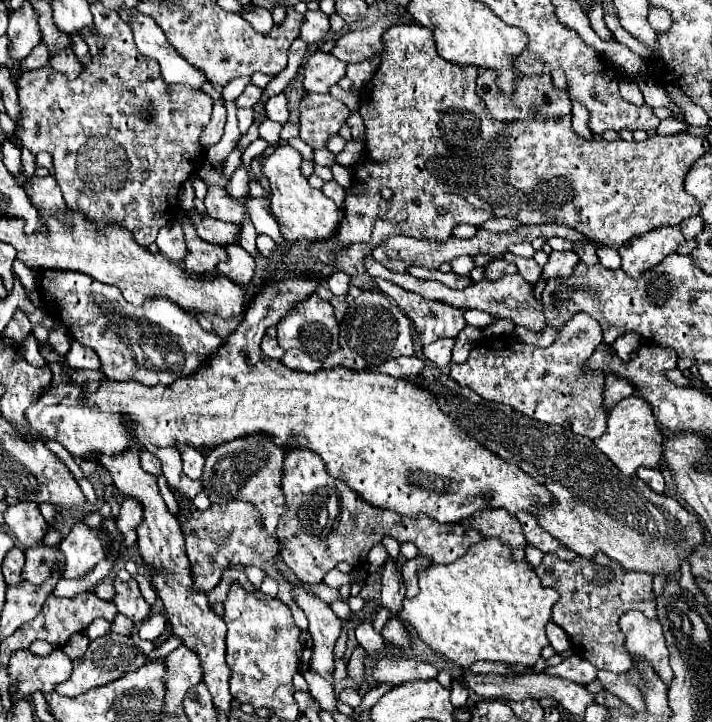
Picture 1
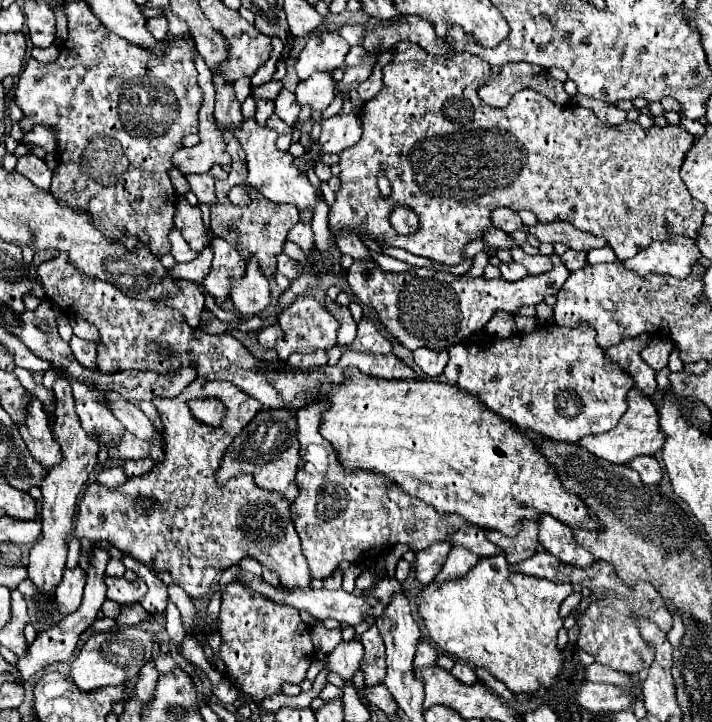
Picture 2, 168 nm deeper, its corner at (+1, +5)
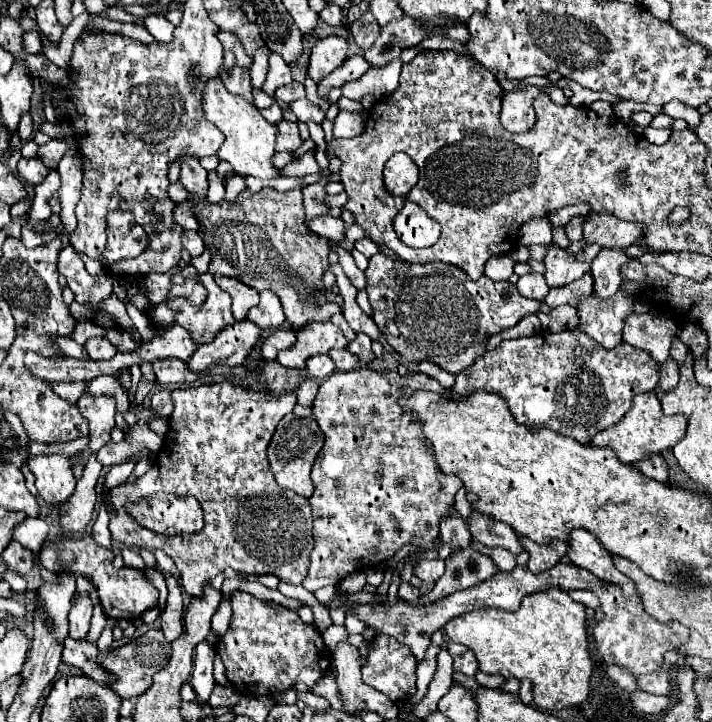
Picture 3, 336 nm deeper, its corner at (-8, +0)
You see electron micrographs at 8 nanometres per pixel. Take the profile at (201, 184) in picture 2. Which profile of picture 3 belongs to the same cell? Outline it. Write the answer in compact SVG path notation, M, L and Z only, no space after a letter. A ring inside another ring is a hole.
M181 157L181 185L195 195L205 197L207 193L207 171L201 167L199 159L195 157Z

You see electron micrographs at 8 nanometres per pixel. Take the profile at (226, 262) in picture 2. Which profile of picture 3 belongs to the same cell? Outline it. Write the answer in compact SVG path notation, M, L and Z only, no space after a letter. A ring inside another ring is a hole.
M217 275L215 281L221 289L225 289L233 297L233 317L235 317L235 321L245 321L249 309L259 303L259 293L255 289L243 285L241 281L231 279L231 277Z

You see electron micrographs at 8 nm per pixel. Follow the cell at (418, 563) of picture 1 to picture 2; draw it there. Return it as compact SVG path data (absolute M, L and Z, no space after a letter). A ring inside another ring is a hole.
M432 544L428 550L416 552L416 562L414 562L414 576L416 580L426 586L430 584L438 572L442 570L442 564L446 562L446 556L450 552L450 544Z

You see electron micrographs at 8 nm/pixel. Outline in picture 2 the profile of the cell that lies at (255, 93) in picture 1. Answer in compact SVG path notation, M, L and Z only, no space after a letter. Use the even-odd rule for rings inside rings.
M268 82L262 86L254 86L250 96L256 100L274 100L280 90L282 90L282 82Z

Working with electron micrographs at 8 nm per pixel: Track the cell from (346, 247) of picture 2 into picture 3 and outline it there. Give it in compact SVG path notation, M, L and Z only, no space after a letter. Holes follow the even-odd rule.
M321 215L321 217L313 217L313 219L305 219L305 227L315 235L325 235L327 239L335 239L335 241L345 239L343 219Z

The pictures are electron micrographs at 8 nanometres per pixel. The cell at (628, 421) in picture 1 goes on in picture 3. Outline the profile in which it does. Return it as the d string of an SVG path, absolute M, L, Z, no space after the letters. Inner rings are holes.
M653 391L649 393L639 393L635 397L633 407L627 411L627 415L623 417L621 423L617 423L615 427L609 427L601 433L595 435L595 439L591 439L591 445L595 441L597 447L611 447L621 463L637 463L643 457L651 455L651 453L661 453L669 447L673 447L679 439L685 437L685 427L687 427L687 419L683 415L671 415L667 417L665 413L661 413L661 401L657 399L657 395Z

